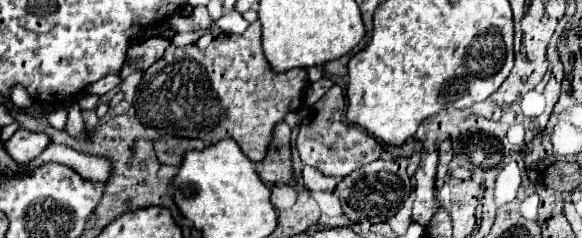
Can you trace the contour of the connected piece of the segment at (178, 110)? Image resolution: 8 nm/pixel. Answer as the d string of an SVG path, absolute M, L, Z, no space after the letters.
M256 21L242 35L218 35L208 49L200 49L196 45L170 45L164 57L146 69L142 83L138 85L134 107L140 121L162 135L200 139L206 145L214 145L224 137L230 137L242 147L250 161L260 163L266 157L268 147L274 139L274 127L284 121L288 113L300 109L304 101L304 91L308 87L308 73L300 69L288 71L288 75L268 75L268 63L264 63L260 37L262 27L260 21Z

